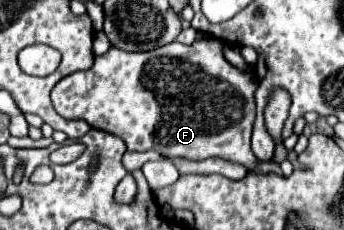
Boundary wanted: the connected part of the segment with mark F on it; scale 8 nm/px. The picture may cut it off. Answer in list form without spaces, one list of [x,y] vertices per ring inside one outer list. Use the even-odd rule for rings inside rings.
[[[204,37],[192,45],[180,41],[168,43],[148,53],[126,53],[110,47],[104,55],[94,59],[94,65],[86,71],[78,71],[58,81],[52,89],[52,105],[58,115],[66,119],[82,119],[92,129],[108,131],[120,137],[128,151],[154,149],[170,157],[206,159],[222,157],[244,165],[254,171],[260,163],[250,149],[250,133],[254,123],[254,91],[256,75],[236,69],[224,59],[224,45],[218,39]]]

